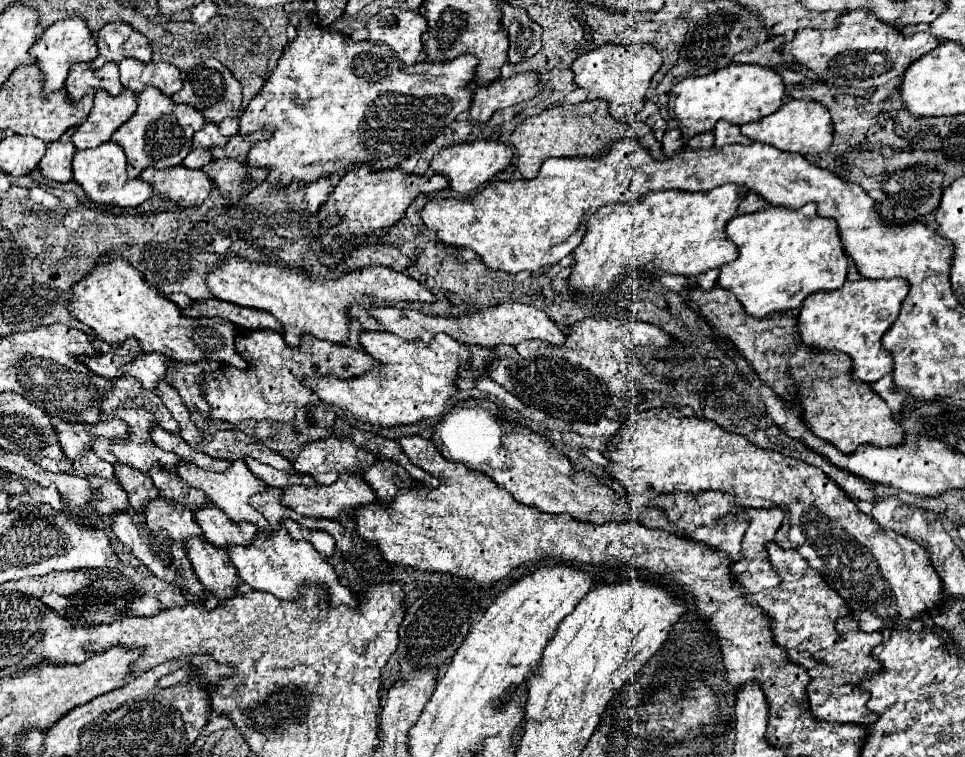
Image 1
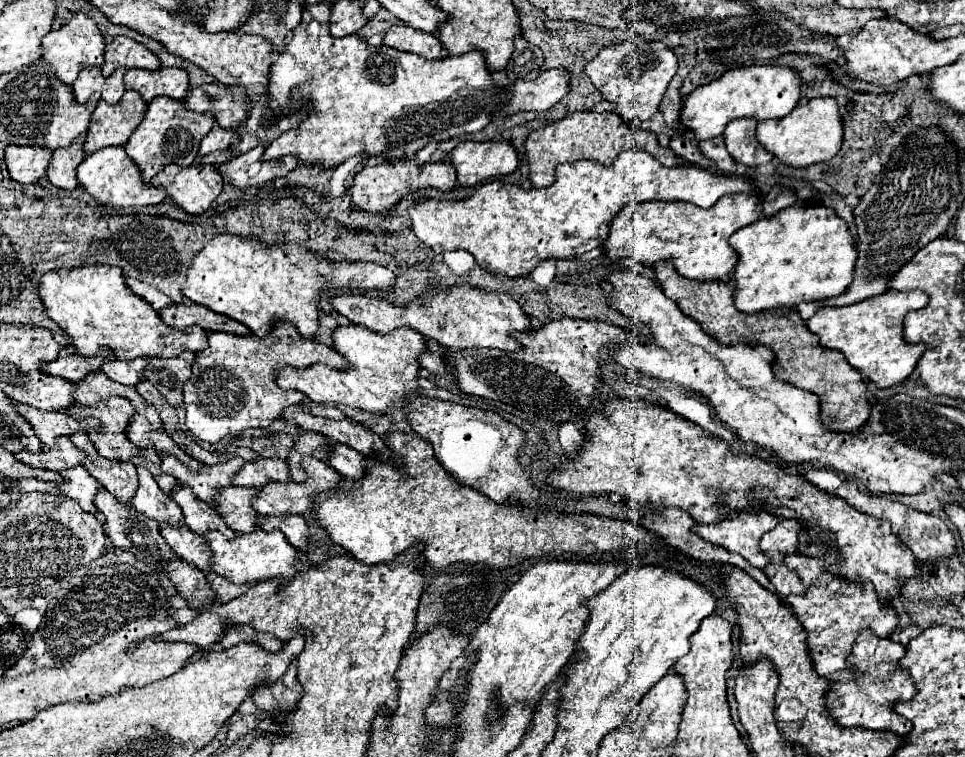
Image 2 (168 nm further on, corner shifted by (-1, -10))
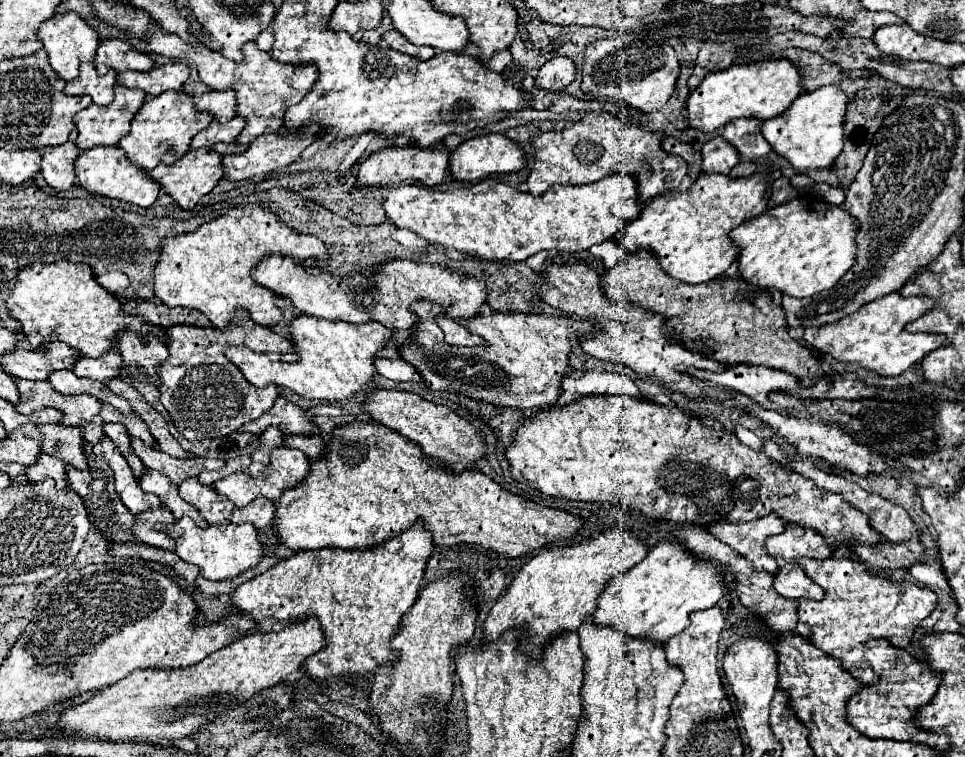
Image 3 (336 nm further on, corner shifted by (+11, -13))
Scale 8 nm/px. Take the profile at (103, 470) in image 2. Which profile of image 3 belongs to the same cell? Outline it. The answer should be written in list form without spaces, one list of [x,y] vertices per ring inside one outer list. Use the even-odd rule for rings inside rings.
[[[43,423],[37,425],[37,429],[43,435],[41,449],[47,455],[71,463],[77,469],[87,469],[87,459],[81,451],[81,443],[77,441],[77,433],[81,433],[79,427],[65,427],[61,423],[53,423],[53,425]]]

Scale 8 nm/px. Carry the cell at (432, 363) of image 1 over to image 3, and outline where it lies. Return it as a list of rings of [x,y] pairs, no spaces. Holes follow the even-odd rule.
[[[299,315],[289,323],[289,329],[293,349],[299,355],[295,363],[283,363],[279,353],[255,353],[247,347],[229,347],[225,349],[225,357],[241,369],[251,385],[265,387],[267,383],[275,383],[305,399],[343,401],[361,391],[377,375],[373,367],[375,353],[391,339],[391,331],[377,321],[349,325],[345,321]]]

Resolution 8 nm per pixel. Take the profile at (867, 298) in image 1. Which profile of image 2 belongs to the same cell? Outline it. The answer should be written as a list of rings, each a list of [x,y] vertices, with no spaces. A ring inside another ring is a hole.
[[[887,290],[885,294],[871,296],[863,302],[849,306],[821,306],[809,320],[807,326],[819,336],[821,346],[839,350],[847,362],[861,372],[863,378],[873,382],[877,388],[889,388],[903,382],[923,354],[923,344],[907,344],[903,340],[903,318],[911,310],[919,310],[929,302],[925,292],[909,290],[897,292]]]

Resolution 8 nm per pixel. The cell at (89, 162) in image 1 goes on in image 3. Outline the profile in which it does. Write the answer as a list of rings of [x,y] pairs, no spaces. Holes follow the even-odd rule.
[[[91,147],[83,151],[75,161],[75,173],[79,185],[89,193],[99,193],[111,199],[123,199],[139,207],[151,207],[159,197],[161,185],[149,177],[141,167],[133,165],[121,147]]]

